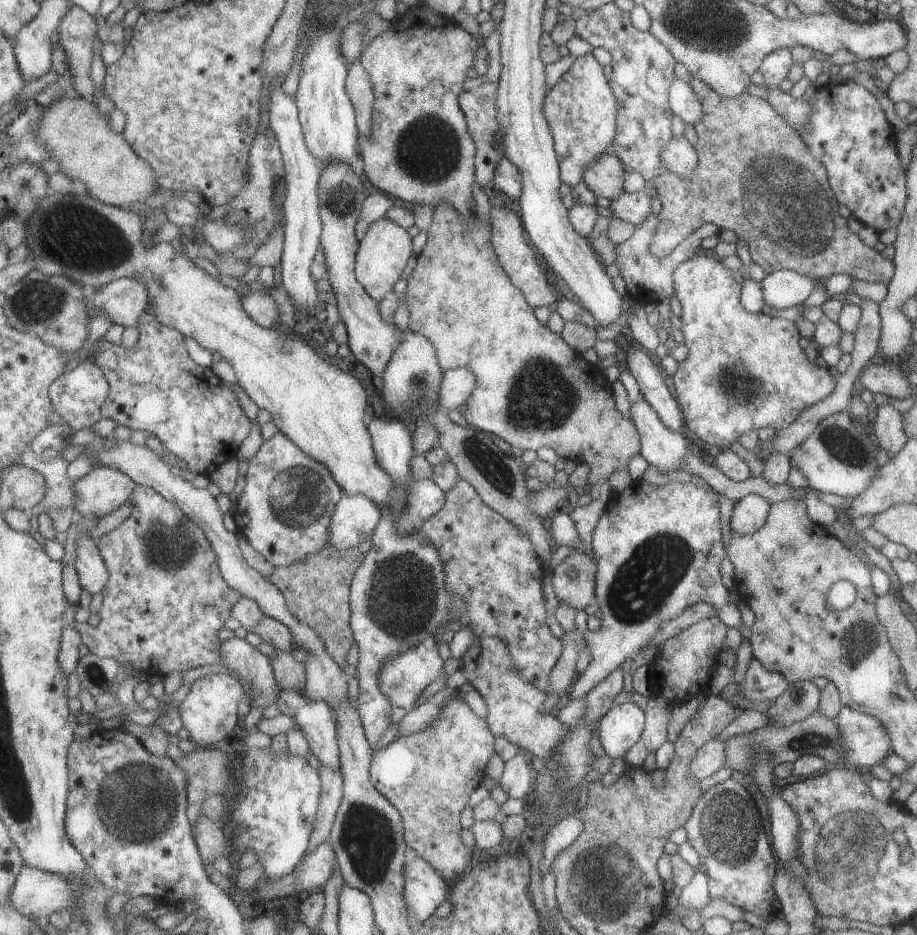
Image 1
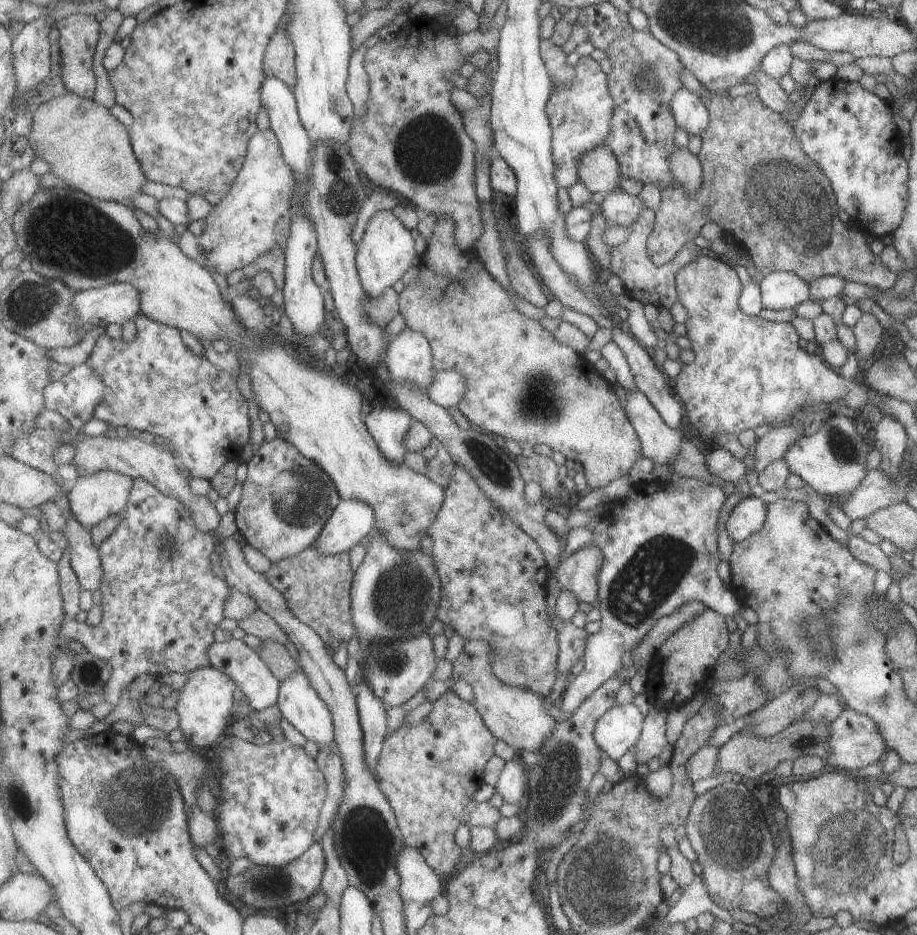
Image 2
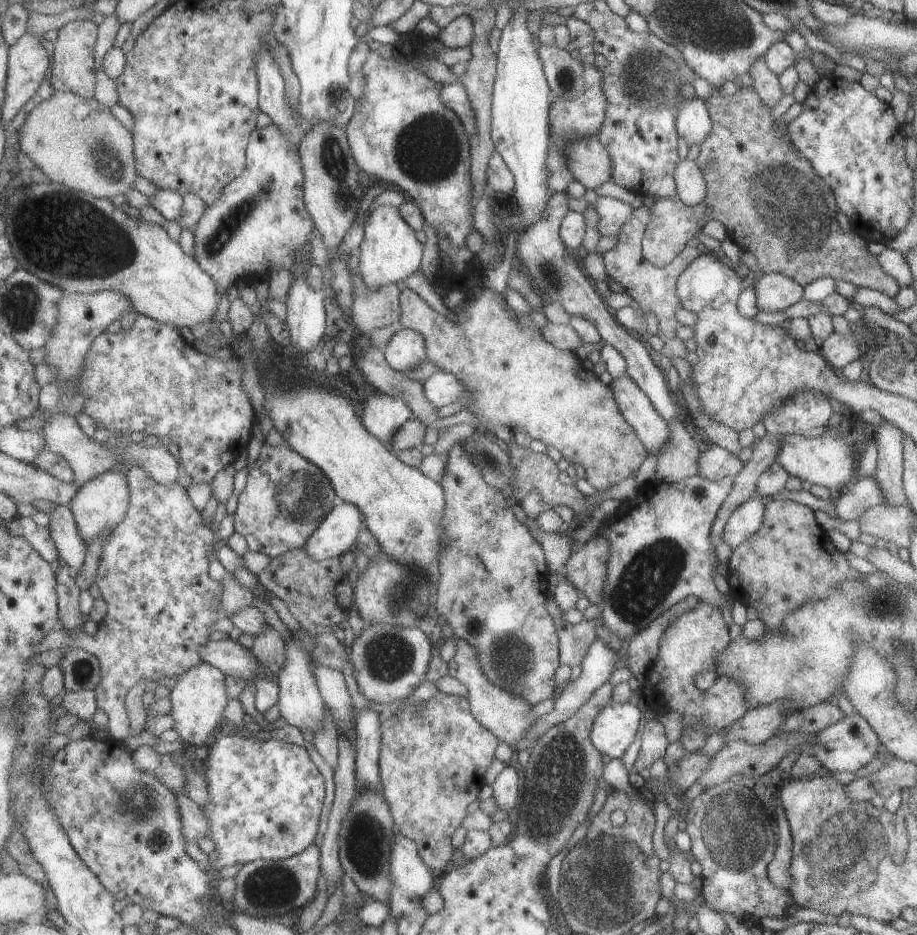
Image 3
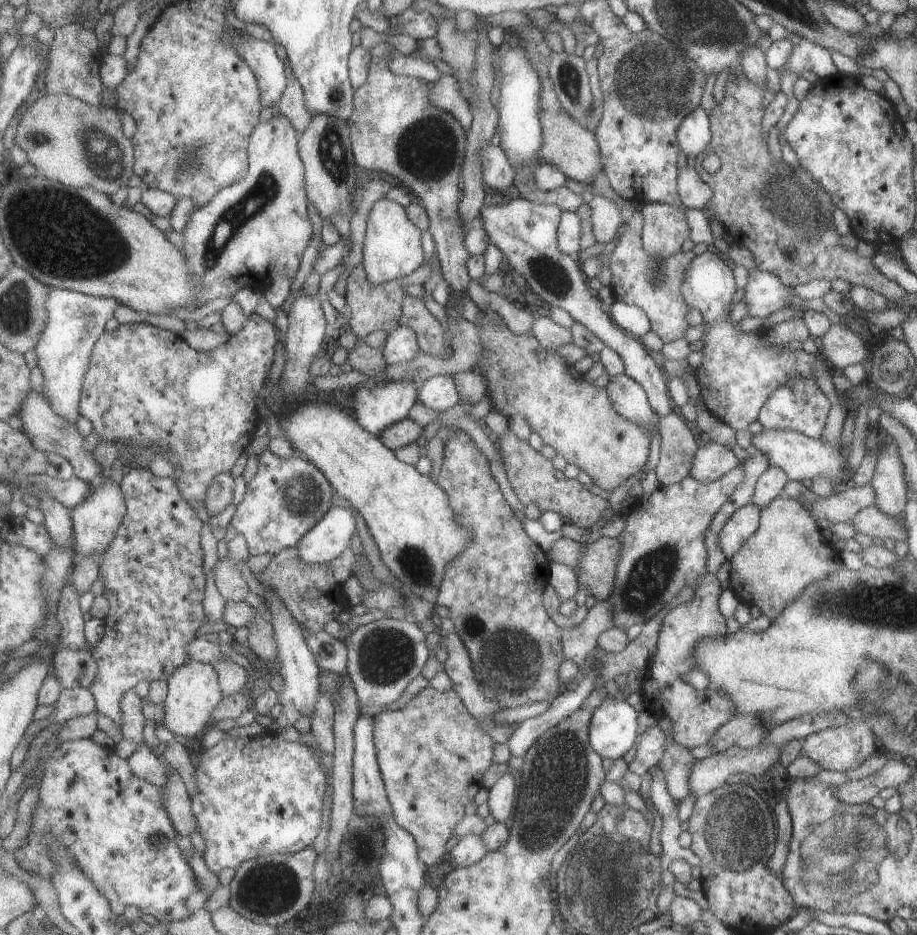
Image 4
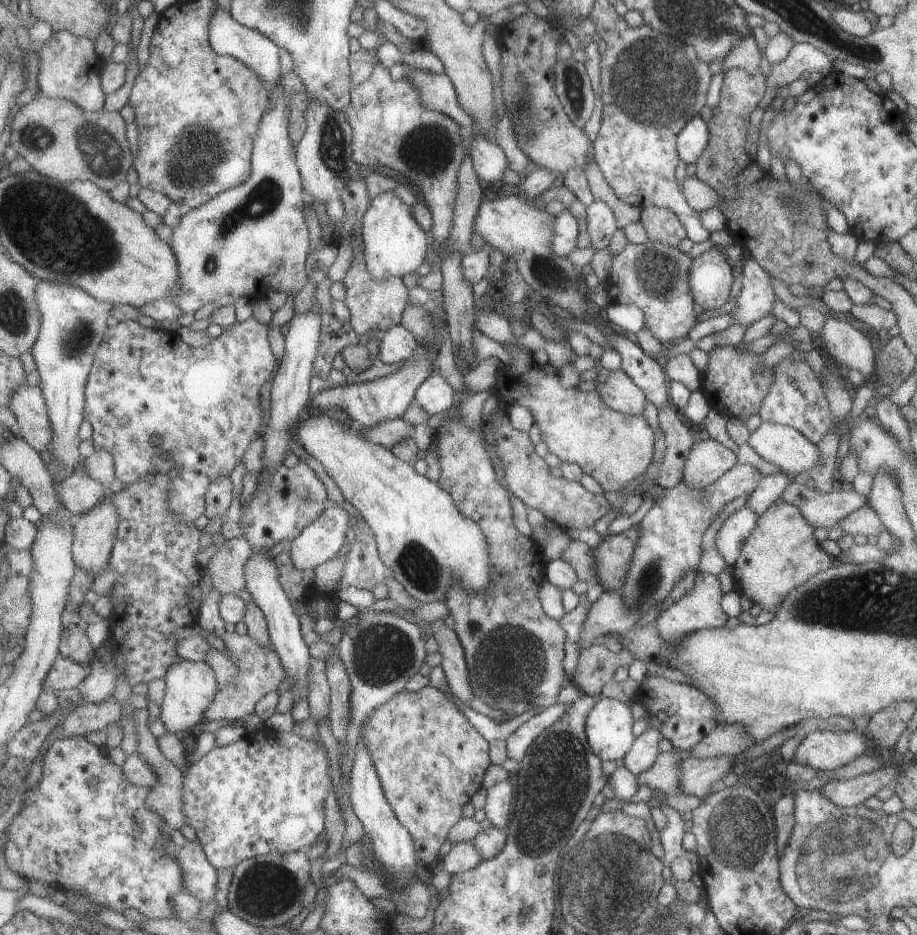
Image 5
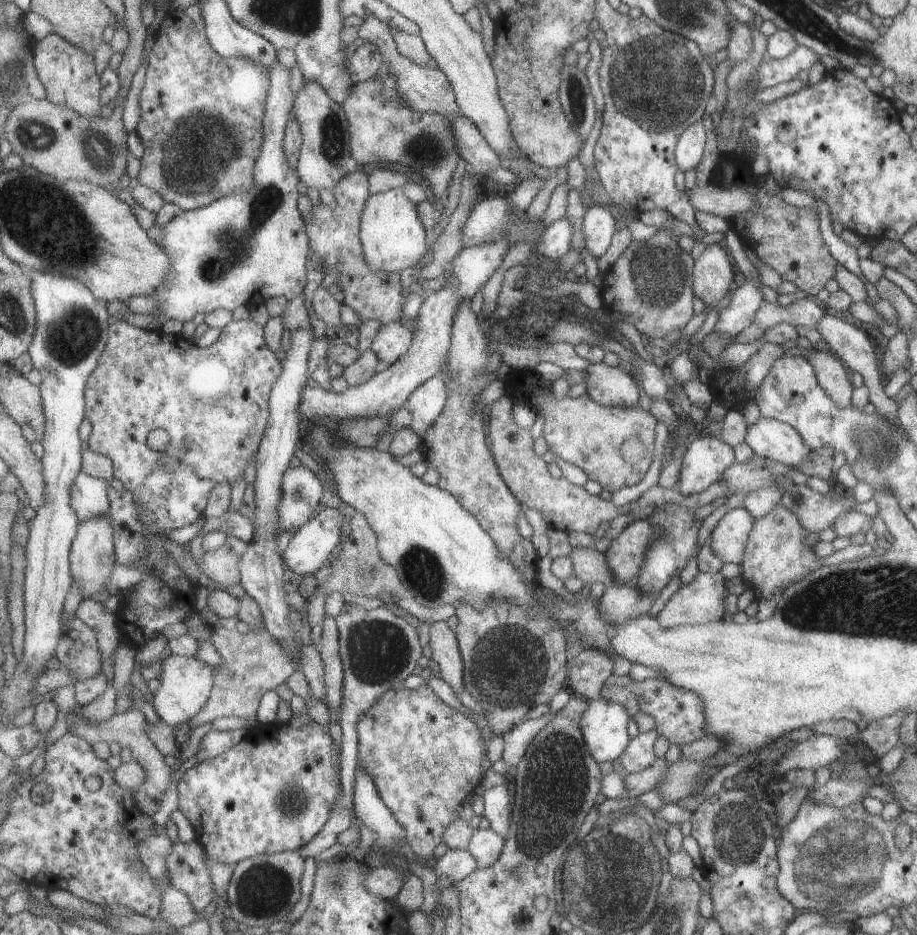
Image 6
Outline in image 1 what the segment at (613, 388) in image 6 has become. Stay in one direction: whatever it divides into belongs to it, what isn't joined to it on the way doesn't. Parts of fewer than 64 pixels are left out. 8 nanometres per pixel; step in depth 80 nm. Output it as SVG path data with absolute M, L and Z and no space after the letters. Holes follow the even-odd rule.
M644 398L632 404L630 412L640 434L645 460L667 476L668 472L681 469L689 450L685 436L671 430Z

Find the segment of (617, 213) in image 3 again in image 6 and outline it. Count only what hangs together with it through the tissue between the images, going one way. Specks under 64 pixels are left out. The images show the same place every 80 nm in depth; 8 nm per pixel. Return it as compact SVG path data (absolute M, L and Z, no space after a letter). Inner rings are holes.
M591 205L584 217L585 251L595 258L603 256L611 248L611 240L619 225L607 207Z

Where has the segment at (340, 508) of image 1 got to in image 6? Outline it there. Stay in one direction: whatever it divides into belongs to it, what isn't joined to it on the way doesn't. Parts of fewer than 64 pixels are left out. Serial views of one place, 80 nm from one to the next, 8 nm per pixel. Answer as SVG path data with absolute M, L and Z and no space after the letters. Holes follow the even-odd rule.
M327 507L321 511L294 533L282 552L286 568L304 577L314 575L325 560L333 559L343 529L343 514L339 510Z

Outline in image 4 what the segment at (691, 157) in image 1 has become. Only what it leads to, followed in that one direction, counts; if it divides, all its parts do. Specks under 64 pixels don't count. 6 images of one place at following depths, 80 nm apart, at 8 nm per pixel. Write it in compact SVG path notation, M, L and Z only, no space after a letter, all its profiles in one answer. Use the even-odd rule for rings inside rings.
M685 166L679 170L678 191L687 209L703 210L714 197L714 190L700 176L698 170Z

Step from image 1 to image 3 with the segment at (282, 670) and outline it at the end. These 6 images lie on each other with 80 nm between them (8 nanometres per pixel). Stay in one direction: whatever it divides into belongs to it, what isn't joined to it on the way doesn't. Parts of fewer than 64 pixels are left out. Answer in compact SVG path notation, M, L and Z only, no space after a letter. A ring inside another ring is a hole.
M267 626L255 636L251 652L278 678L286 663L286 642L275 628Z

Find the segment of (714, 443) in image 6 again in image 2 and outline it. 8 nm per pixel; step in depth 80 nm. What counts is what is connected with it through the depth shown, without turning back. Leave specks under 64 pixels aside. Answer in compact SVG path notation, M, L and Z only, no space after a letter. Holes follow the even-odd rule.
M723 447L712 450L706 456L706 465L711 473L727 482L737 483L747 474L745 462Z

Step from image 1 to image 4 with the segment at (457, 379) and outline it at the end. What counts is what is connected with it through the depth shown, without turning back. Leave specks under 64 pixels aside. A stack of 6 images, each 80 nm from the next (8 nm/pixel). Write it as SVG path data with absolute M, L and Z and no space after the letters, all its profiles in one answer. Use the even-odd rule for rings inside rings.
M435 375L418 389L418 400L434 411L453 408L462 399L452 375Z

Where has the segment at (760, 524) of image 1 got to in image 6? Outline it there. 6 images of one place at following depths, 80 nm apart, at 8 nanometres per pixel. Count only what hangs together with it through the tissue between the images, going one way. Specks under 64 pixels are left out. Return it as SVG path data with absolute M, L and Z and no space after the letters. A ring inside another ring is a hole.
M745 507L731 509L715 527L710 539L714 551L725 563L742 564L756 518Z

